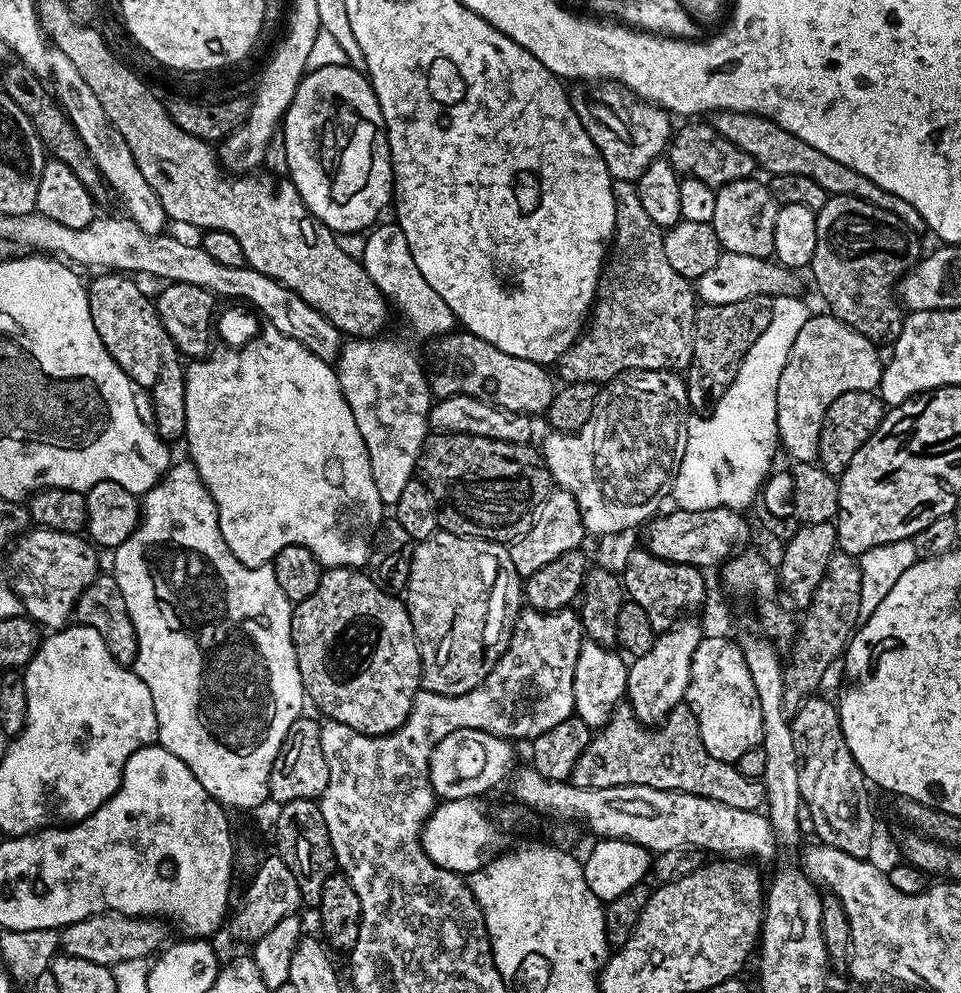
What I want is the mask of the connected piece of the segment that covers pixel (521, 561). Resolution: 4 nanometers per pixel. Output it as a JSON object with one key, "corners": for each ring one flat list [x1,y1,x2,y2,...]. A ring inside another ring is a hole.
{"corners":[[557,487,555,491,549,491,535,505,532,525,508,548,508,560,521,578,533,576,542,570,542,566,546,566,546,562,554,562,554,558,562,558,562,554,577,551,586,537,578,502,562,487]]}

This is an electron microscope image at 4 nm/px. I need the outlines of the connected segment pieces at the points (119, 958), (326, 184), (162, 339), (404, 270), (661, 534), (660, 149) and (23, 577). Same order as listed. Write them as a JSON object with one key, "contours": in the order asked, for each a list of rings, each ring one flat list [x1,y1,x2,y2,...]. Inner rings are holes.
{"contours":[[[103,912,91,916,88,920,69,924,59,933,58,944,63,955,86,958,86,962,115,966,130,963,134,959,151,957,165,943,164,928,160,924,163,923,156,918,124,916,121,912]],[[325,63,324,68,313,67,311,71,305,75,300,81,298,90,294,94,294,98,288,107,288,113,282,121,282,136,284,132,284,156,288,159,288,172,292,184,298,190,298,194,304,200,304,205,309,212,316,217,317,220,331,228,333,232,339,234,342,232,359,232,371,229,373,225,381,219,380,211,384,208,384,200,378,193,372,192,372,184,368,181,368,176,372,180,380,180,380,192,384,196,391,197,394,192,394,181,392,179,392,157,388,155,387,143,381,142,385,139,384,119,382,118,382,110,378,106,378,98,374,94,372,85,363,71,357,70,355,67,345,64,329,64]],[[111,270,96,276,87,285,88,305,90,306,90,318,94,318,94,330,98,330,98,338,106,346,106,350,118,362,121,370,128,375,137,389,146,391,152,395,152,408,156,411,154,427,156,435,165,442,173,442,185,435,186,432,186,402,184,401,184,373,185,365,182,363,180,351,174,346,170,334,166,334,166,326,156,313,155,303,147,296,138,285,135,284,133,277,128,274,121,274]],[[395,222,384,223,377,223,367,233,368,241,366,242,362,263,366,274,370,274,370,282,374,282,374,286,378,286,378,290,389,305,395,311,397,308,404,315,405,322,410,324,420,335,432,336,431,338,448,335,449,332,457,327,456,315,452,313,450,306,446,306,446,302,442,302,442,298,433,290,430,282,426,282,426,278,422,278,422,270,418,270,418,266,414,262,414,254,410,254,410,242,406,242,406,234,402,234,400,225]],[[732,506,704,510,671,510,663,516,657,514,647,521,643,547,651,556,671,564,688,564,692,568,707,570,723,565,741,547,744,520],[737,547,737,548,736,548],[736,548,736,549,735,549]],[[604,82,593,83,591,88,592,100,577,99,574,107,586,134,590,134,596,143,596,149,613,177,635,177,652,161,665,155,674,135,673,117,669,113]],[[39,526,25,532,11,549,12,568,10,567,10,583,20,600,21,609,45,629,59,630,65,627,73,619,78,598,96,581,101,571,100,560,95,551,97,549,91,539,75,532,59,532]]]}

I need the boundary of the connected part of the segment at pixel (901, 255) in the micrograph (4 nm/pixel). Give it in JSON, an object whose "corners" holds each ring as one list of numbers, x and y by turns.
{"corners":[[829,195,827,202,816,213,816,245,810,265,812,280,820,291,822,299,828,303,827,311,846,322,858,334,868,340,880,342,885,336,888,342,895,341,902,326,902,308,894,291,903,276,917,264,922,256,921,237,905,226,902,218,890,214,865,200,853,196]]}

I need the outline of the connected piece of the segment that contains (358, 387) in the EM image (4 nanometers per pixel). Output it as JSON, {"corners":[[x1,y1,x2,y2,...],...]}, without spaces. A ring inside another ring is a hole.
{"corners":[[349,339,343,345,342,353,338,358,338,375,340,388,354,414,354,422,358,422,358,430,368,447,374,482,378,486,381,501,385,505,395,506,402,490,406,490,406,486,417,475,422,453,430,436,428,415,434,402,434,393,425,361,424,364,420,361,419,354,400,340,384,339]]}

